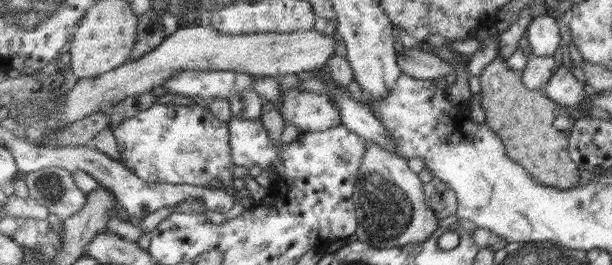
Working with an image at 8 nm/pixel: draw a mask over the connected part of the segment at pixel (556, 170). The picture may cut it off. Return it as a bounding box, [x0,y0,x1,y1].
[479,56,579,189]

